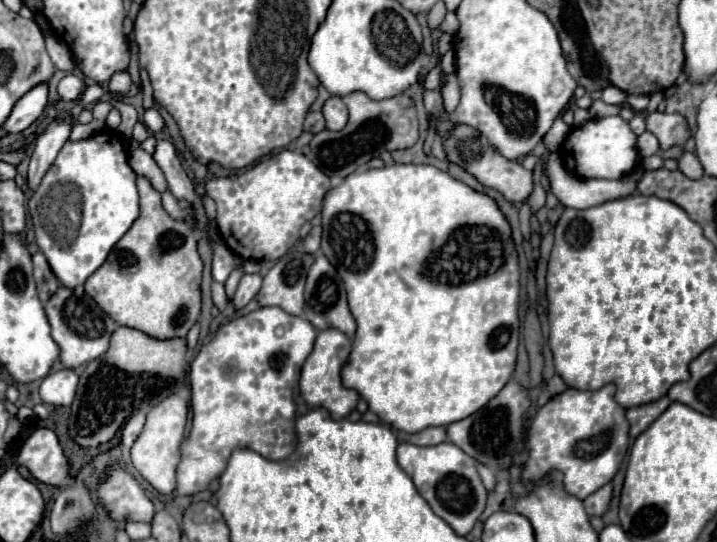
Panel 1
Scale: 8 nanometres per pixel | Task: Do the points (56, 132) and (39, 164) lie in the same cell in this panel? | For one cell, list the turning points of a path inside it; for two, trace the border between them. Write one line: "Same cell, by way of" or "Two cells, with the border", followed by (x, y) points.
Same cell, by way of (44, 147)

